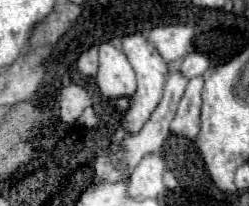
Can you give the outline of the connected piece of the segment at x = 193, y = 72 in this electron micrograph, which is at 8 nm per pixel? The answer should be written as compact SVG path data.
M193 52L193 54L185 56L185 60L179 66L179 70L185 74L185 78L201 76L207 68L209 68L209 58L205 54L201 54L201 52Z

